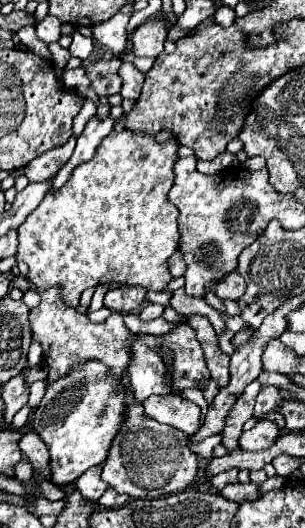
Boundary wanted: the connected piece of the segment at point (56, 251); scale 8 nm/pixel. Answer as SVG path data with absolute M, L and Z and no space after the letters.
M126 129L104 137L94 159L78 165L62 189L50 189L44 201L20 225L16 259L28 265L28 281L38 289L56 285L64 303L70 307L78 305L84 289L102 283L142 285L162 291L172 279L168 257L178 249L178 209L166 201L172 187L172 165L178 159L176 149L176 141L156 143L152 135Z

